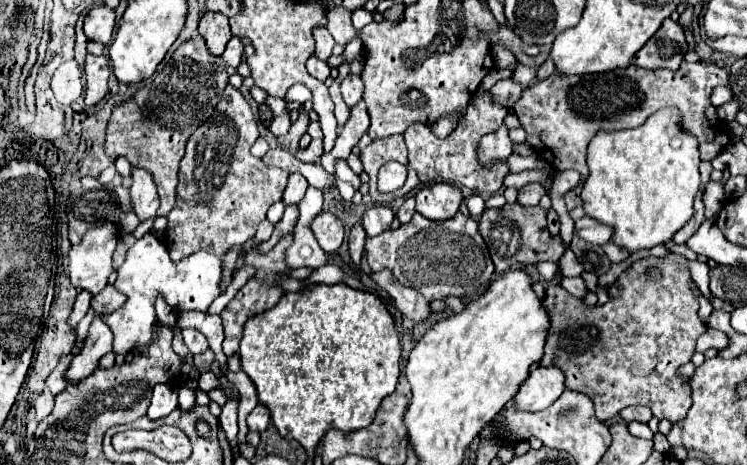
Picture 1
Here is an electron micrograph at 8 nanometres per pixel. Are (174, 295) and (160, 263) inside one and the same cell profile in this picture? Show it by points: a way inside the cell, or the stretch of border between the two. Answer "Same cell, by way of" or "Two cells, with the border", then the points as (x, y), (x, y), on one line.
Same cell, by way of (164, 280)

